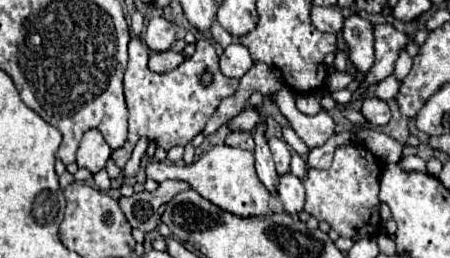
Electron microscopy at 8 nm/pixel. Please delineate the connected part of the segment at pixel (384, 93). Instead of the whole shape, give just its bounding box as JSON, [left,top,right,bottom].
[375,74,399,100]

